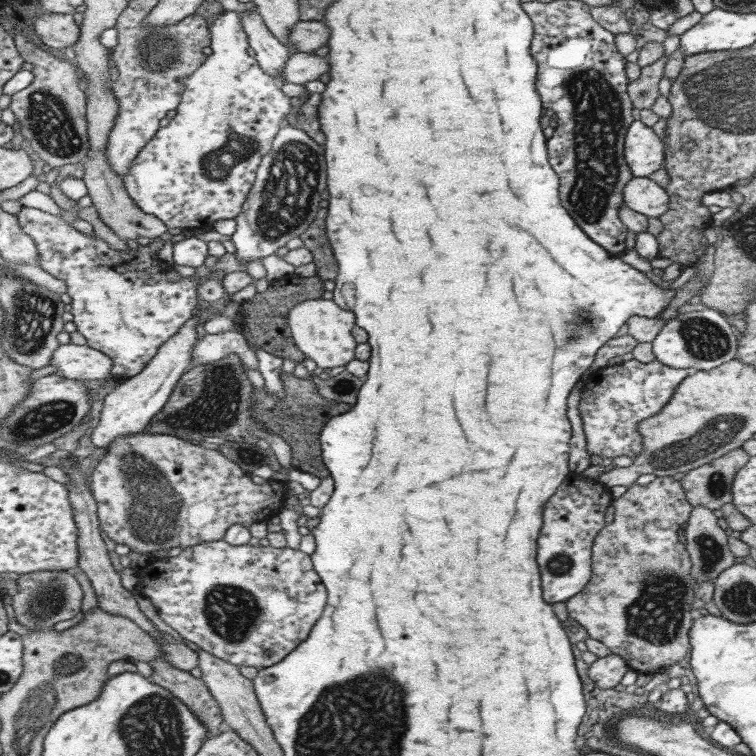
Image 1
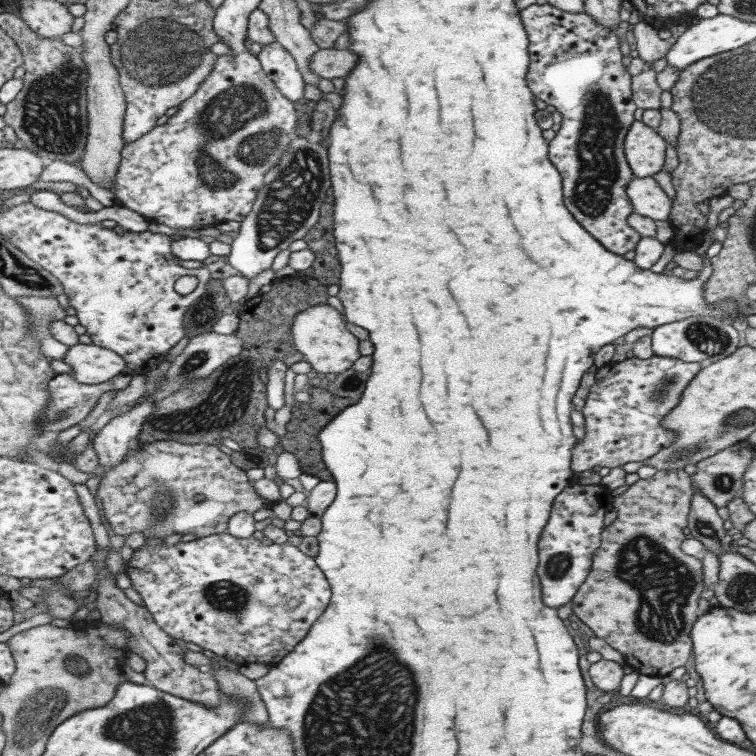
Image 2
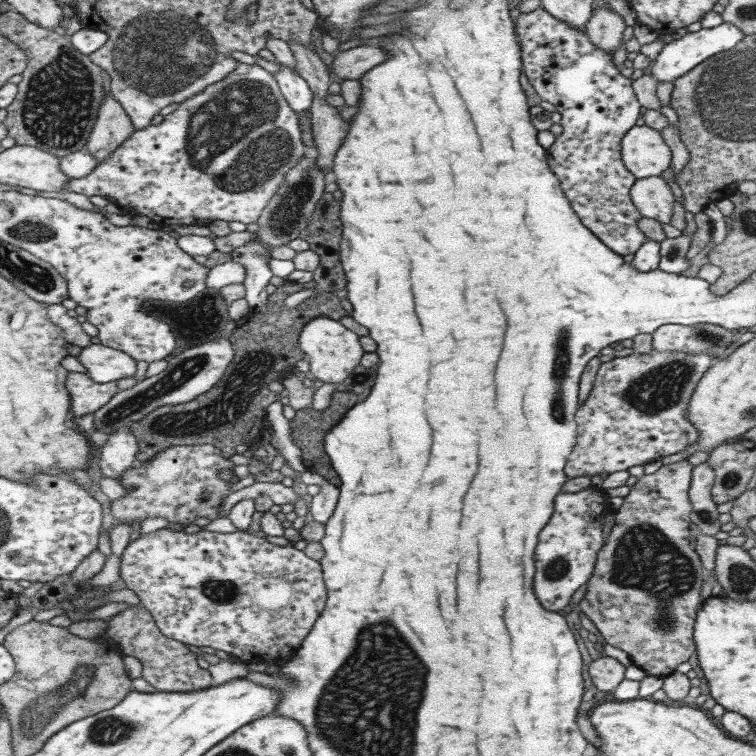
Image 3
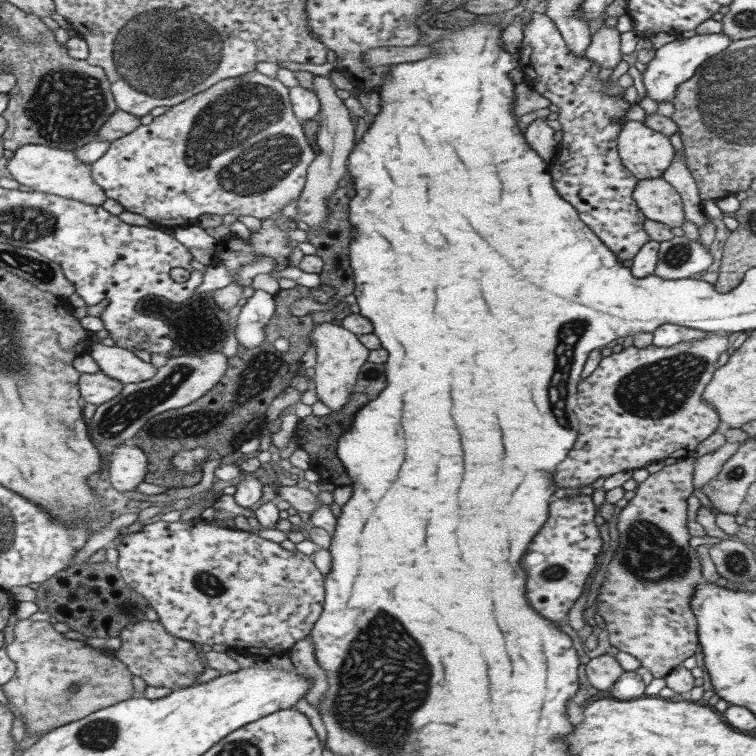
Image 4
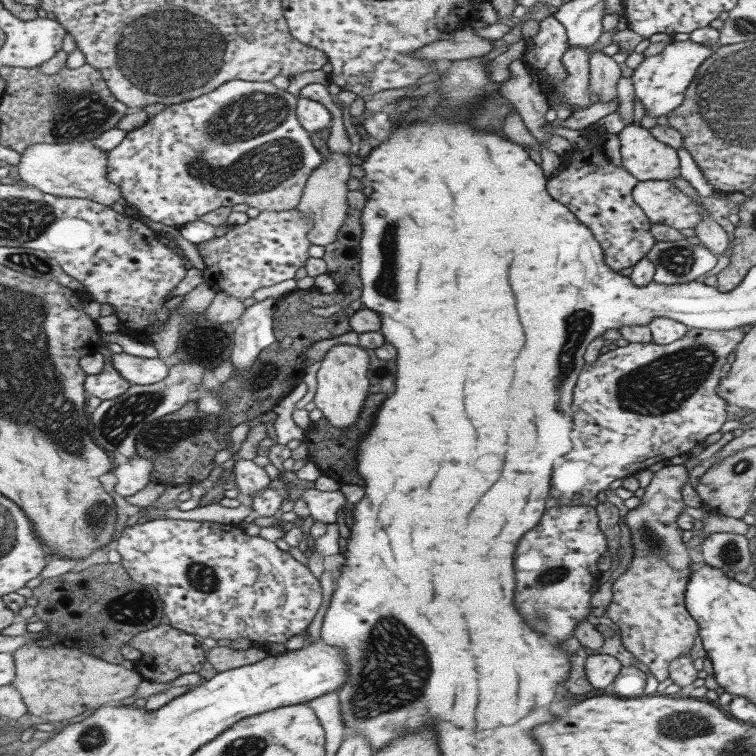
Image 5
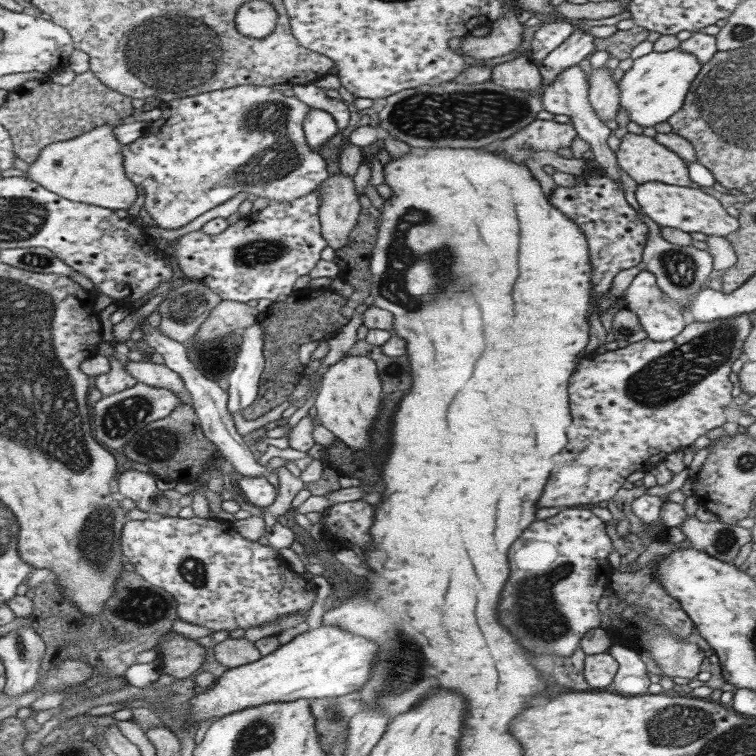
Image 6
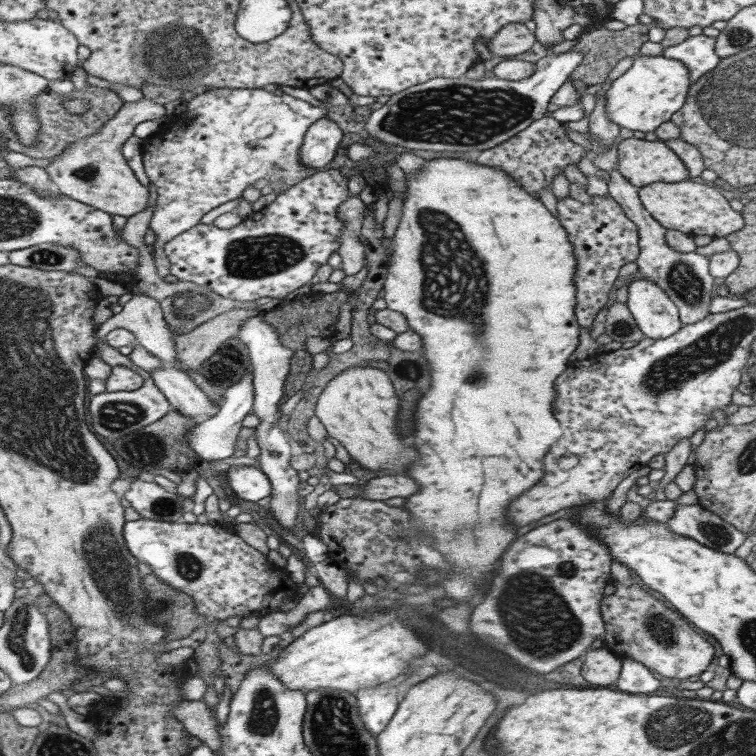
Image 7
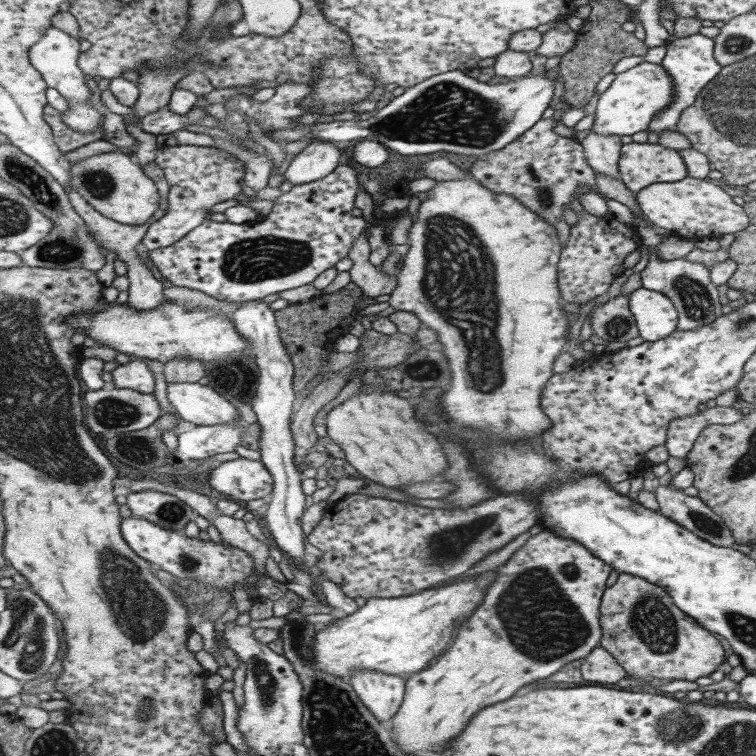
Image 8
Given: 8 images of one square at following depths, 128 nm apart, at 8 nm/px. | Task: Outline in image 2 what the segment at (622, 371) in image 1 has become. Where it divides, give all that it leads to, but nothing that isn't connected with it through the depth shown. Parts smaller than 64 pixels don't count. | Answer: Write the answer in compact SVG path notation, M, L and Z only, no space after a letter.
M656 355L646 360L632 357L599 368L595 374L595 383L592 384L583 406L585 435L573 448L573 472L584 472L594 466L601 466L605 472L611 468L622 467L627 462L642 462L654 456L662 447L673 443L677 434L661 426L661 420L679 403L682 391L700 369L697 362L684 362L677 358Z

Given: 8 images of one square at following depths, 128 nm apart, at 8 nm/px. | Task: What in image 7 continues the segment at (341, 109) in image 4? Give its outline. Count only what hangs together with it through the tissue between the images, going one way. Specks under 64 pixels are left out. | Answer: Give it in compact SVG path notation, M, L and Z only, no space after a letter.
M352 193L337 208L337 217L343 222L337 253L342 257L341 270L348 276L358 274L364 266L365 247L361 239L365 211L364 202Z

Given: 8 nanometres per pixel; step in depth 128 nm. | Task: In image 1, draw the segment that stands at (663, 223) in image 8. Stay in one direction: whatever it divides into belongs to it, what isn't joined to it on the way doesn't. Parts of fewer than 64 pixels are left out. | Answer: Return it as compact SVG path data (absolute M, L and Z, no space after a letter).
M633 177L623 188L625 205L648 218L659 218L669 210L669 196L647 177Z

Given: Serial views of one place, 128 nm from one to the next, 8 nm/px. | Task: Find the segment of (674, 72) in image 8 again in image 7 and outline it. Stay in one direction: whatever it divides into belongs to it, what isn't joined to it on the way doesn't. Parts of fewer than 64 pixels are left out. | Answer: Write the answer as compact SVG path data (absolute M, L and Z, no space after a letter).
M692 36L687 40L664 49L664 58L678 60L688 68L690 72L690 84L698 82L704 74L712 72L719 64L719 56L716 55L715 38L704 36Z

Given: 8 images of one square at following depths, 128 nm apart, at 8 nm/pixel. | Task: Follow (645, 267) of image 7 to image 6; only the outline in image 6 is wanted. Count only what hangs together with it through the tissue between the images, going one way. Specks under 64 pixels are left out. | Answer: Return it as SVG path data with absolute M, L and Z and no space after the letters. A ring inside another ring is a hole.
M580 66L566 68L566 72L560 72L556 76L556 82L552 82L543 92L542 105L544 105L544 111L548 111L554 115L570 117L572 124L577 130L577 136L590 144L590 150L594 153L595 160L600 164L600 168L610 180L614 180L618 186L623 188L617 164L617 155L607 145L608 137L613 134L613 130L600 121L600 118L594 114L594 108L590 106L589 80L586 80L584 70ZM637 213L637 215L647 224L649 237L643 250L643 260L646 270L654 274L657 285L672 303L680 306L681 312L685 312L685 306L700 292L706 288L708 276L714 272L713 256L707 250L699 250L693 245L681 247L664 240L659 233L660 226L653 222L649 216Z

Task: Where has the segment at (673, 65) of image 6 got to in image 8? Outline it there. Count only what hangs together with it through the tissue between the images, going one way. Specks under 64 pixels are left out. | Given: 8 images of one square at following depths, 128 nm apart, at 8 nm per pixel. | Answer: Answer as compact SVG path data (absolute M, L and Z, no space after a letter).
M642 62L616 75L614 82L600 95L594 112L595 121L590 131L597 132L599 135L618 135L619 137L648 131L654 117L672 103L672 92L670 74L660 64Z

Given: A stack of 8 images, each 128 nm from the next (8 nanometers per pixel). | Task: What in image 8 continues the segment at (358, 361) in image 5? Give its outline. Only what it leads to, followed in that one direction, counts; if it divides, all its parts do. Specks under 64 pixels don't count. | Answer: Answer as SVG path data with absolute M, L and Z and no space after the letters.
M368 370L361 378L358 392L334 406L323 419L327 435L344 450L345 459L362 477L388 488L426 482L442 474L448 462L434 436L420 430L410 402L391 391L376 370Z

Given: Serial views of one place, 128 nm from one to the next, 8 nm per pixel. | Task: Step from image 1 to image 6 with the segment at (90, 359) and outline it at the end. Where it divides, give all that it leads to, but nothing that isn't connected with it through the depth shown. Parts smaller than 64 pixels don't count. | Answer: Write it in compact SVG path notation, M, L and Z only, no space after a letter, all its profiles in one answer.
M158 358L151 361L129 361L125 364L125 369L130 376L136 378L137 382L155 386L156 388L165 388L171 390L179 396L179 404L191 404L191 396L185 389L183 380L179 374L170 370Z

